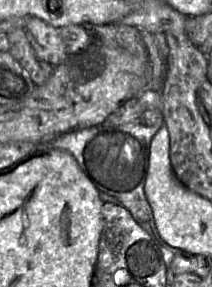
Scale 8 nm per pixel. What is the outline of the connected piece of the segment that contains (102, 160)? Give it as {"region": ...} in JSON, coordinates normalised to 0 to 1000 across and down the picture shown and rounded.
{"region":[[[689,307],[651,334],[684,373],[651,418],[566,439],[467,432],[330,456],[269,474],[189,512],[250,512],[325,530],[363,561],[377,589],[420,617],[453,655],[514,676],[594,725],[627,763],[693,798],[745,850],[816,882],[759,829],[722,760],[722,739],[684,683],[684,627],[698,596],[698,551],[717,481],[774,436],[764,401],[764,334],[755,317]]]}

